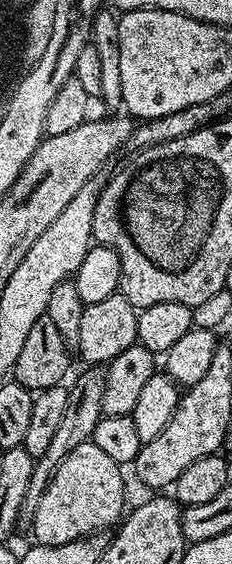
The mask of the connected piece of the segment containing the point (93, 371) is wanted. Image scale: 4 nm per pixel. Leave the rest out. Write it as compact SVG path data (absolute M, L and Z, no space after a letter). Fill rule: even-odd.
M91 364L75 378L75 383L70 383L67 399L65 400L65 412L61 416L61 424L57 427L57 433L53 435L53 440L49 443L49 449L45 456L35 459L33 477L29 480L29 492L25 492L25 504L21 506L19 521L23 524L30 524L33 516L37 512L37 504L41 504L41 496L45 488L49 488L49 480L57 472L61 460L69 456L69 452L74 452L76 448L81 448L81 444L91 441L93 428L105 417L103 412L103 401L105 400L105 380L107 371L102 365Z

